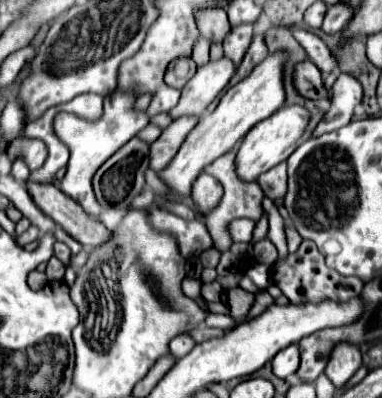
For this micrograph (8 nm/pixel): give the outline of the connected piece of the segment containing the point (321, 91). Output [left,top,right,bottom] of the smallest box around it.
[292,60,328,100]

